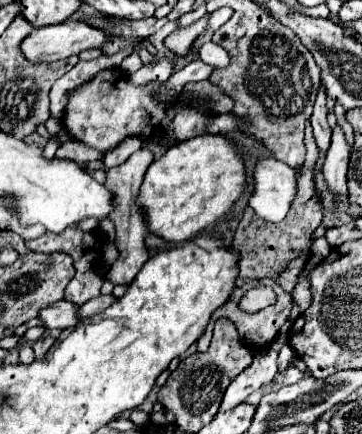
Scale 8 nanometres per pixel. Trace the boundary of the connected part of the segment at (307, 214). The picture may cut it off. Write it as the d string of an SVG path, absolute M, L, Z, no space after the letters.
M306 131L304 143L306 143L306 159L304 159L304 165L296 169L296 199L290 205L286 219L282 219L280 223L270 223L270 221L256 217L252 209L244 209L242 221L236 229L236 237L232 243L234 249L238 249L240 253L240 277L242 279L270 277L286 293L294 291L298 275L302 273L304 265L312 257L310 245L314 239L314 231L322 223L322 201L314 187L314 167L318 161L318 147L314 143L312 131Z

